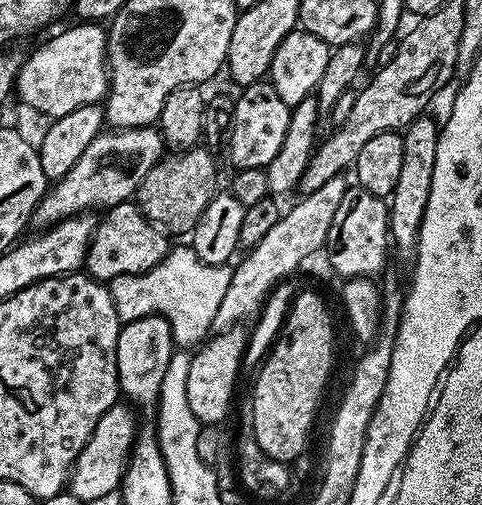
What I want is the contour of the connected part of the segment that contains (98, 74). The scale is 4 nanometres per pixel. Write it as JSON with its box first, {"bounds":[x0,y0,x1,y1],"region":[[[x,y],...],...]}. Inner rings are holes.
{"bounds":[16,23,109,119],"region":[[[97,23],[76,24],[55,34],[50,41],[43,42],[30,57],[26,56],[17,73],[16,96],[21,96],[22,103],[30,105],[35,112],[46,113],[49,119],[62,117],[84,105],[98,104],[109,91],[109,70],[105,60],[106,30]]]}

